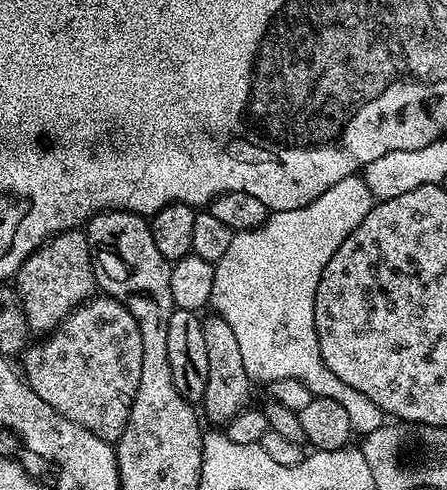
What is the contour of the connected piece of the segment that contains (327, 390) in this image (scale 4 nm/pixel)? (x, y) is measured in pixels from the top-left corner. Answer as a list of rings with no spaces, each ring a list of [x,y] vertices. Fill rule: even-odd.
[[[359,173],[346,176],[346,180],[338,180],[334,188],[326,188],[318,200],[293,210],[277,210],[269,213],[268,221],[256,230],[241,230],[233,233],[230,248],[220,262],[215,263],[214,292],[211,309],[220,318],[230,324],[234,336],[242,352],[242,364],[246,364],[246,372],[257,383],[267,384],[274,380],[302,380],[313,396],[338,400],[346,413],[350,415],[350,424],[357,435],[363,436],[381,430],[386,424],[386,415],[374,400],[362,396],[362,392],[350,388],[350,384],[338,380],[334,372],[322,360],[322,352],[318,348],[318,332],[314,320],[314,296],[318,288],[318,280],[330,264],[330,256],[338,252],[342,240],[366,220],[374,205],[372,190]]]

